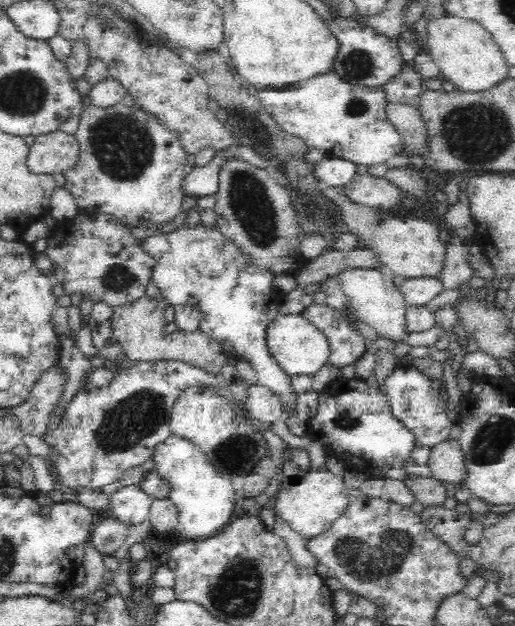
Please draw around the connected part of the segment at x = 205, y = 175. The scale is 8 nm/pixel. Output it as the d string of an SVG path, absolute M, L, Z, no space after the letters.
M234 146L217 151L206 166L195 167L184 182L184 193L196 197L213 196L219 188L219 173L231 161L242 161L258 169L274 168L280 162L262 160L262 158L248 146Z

